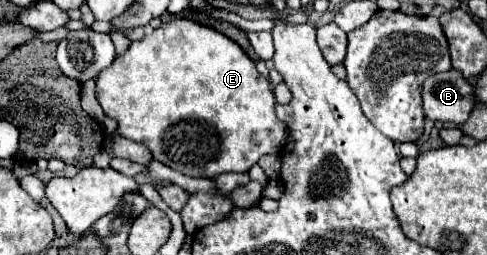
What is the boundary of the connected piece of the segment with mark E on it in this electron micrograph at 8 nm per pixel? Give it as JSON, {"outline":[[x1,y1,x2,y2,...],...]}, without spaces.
{"outline":[[174,19,174,21,168,21,164,25,160,25,158,29,154,31,148,31,144,35,144,39,140,41,132,41,132,45,128,47,126,53,118,55,114,59,114,63,106,69,102,69,96,77,96,99,104,111,106,117,114,119,118,123,118,129,116,133,120,137,126,137,126,139,132,139,132,141,138,141,138,143,144,143,152,157,164,165,168,165,170,169,174,171,180,171,188,177,206,177,208,179,214,179,218,177,220,173,228,173,228,171,236,171,236,173,244,173,248,171,254,163,258,163,258,159,262,155,278,155,288,139,288,127,276,117,274,113,274,95,272,95,272,89,270,89,270,83,266,77,262,77,254,65,254,61,240,49,240,45,236,45,232,39,228,39,226,35,222,35,220,31,212,29,212,27,206,27,206,25,200,25,192,19]]}

